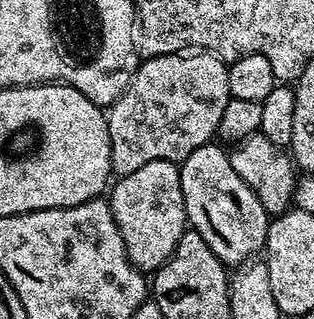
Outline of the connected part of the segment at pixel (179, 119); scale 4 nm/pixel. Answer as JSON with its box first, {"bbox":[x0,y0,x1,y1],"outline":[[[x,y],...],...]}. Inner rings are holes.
{"bbox":[106,49,231,176],"outline":[[[203,49],[198,53],[176,53],[173,55],[153,55],[144,58],[140,62],[139,67],[135,71],[135,75],[131,79],[131,84],[121,93],[121,97],[112,103],[106,112],[107,128],[109,129],[109,145],[111,146],[111,170],[116,176],[128,175],[133,173],[133,169],[141,169],[141,165],[149,165],[149,161],[157,161],[164,159],[170,163],[182,164],[185,157],[189,157],[189,153],[193,153],[193,149],[201,149],[201,145],[212,142],[216,138],[219,122],[221,121],[221,113],[225,113],[225,105],[231,99],[231,90],[229,89],[229,73],[227,72],[228,64],[220,59],[218,55]]]}

